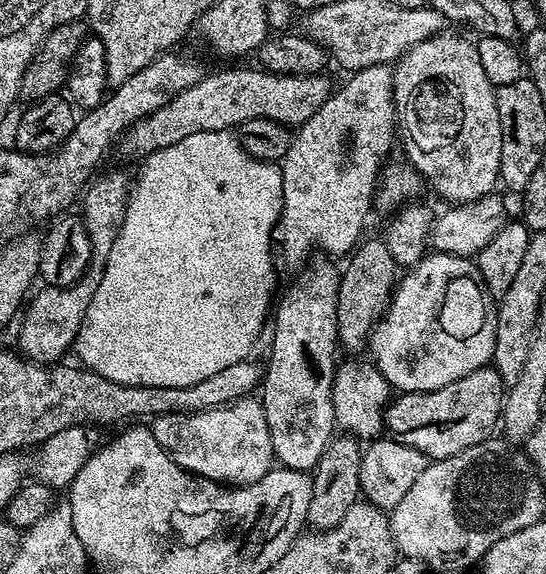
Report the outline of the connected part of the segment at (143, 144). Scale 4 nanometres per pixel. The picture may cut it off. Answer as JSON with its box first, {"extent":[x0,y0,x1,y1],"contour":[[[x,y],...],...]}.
{"extent":[121,67,332,162],"contour":[[[253,67],[226,68],[211,76],[210,73],[203,75],[200,82],[188,86],[188,90],[172,98],[172,102],[127,128],[121,141],[123,154],[138,162],[164,146],[176,146],[176,142],[188,138],[188,134],[228,132],[237,129],[237,124],[245,126],[252,119],[272,119],[283,125],[297,126],[312,118],[332,91],[332,85],[322,74],[278,76],[261,67]]]}

